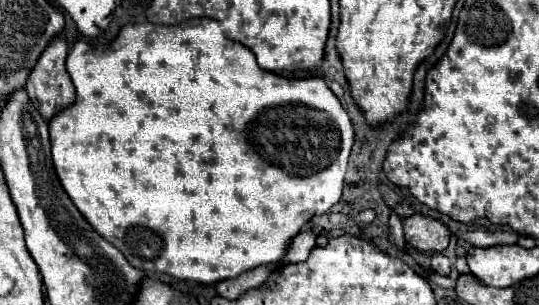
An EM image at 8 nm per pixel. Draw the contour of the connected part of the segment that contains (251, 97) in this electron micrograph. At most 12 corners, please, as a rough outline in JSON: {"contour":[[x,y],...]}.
{"contour":[[215,19],[77,41],[49,123],[139,271],[279,263],[341,197],[321,77]]}

